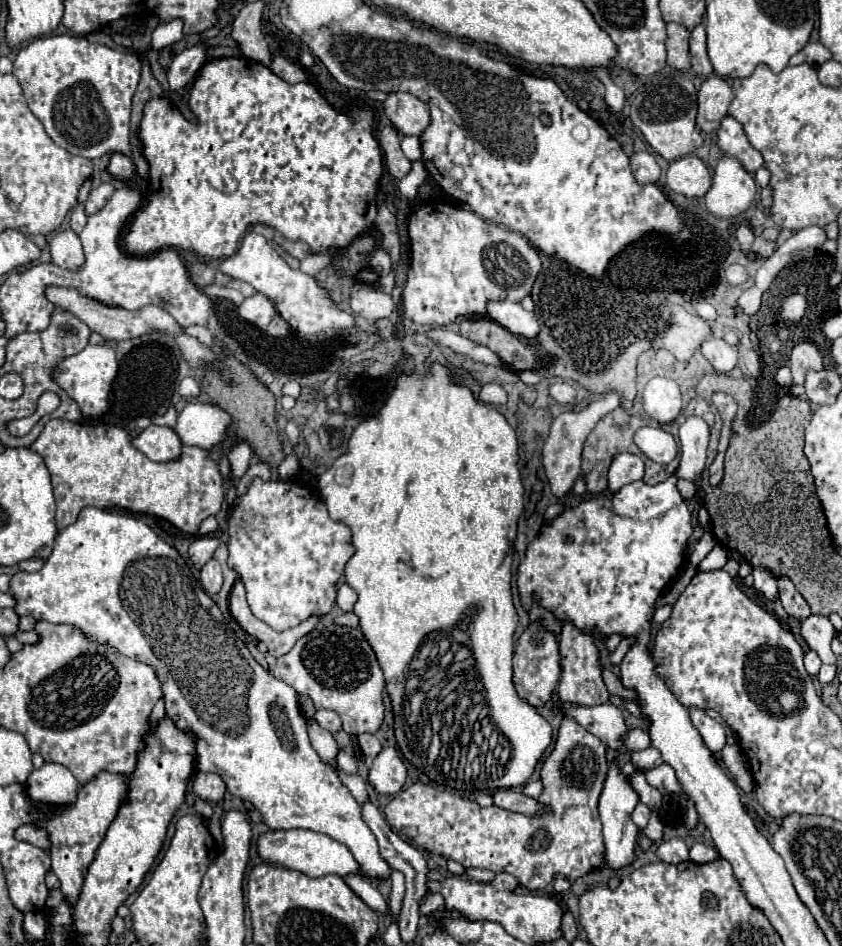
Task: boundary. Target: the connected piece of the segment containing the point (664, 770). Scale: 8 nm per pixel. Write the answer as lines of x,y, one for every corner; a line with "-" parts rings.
659,765
659,767
653,767
653,769
645,769
645,779
651,787
659,789
661,793
681,793
681,787
677,783
677,777
675,777
675,771
669,767
669,765

